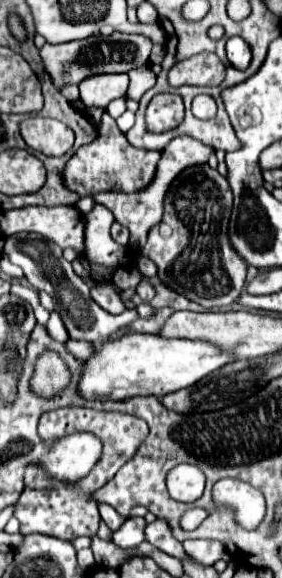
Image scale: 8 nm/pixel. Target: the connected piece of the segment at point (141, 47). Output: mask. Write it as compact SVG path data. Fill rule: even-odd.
M112 32L110 36L90 36L76 42L64 44L44 44L40 56L46 64L46 72L52 76L56 88L64 84L78 84L88 76L104 74L104 72L130 72L132 68L148 64L148 56L152 50L152 40L140 34L124 34Z

